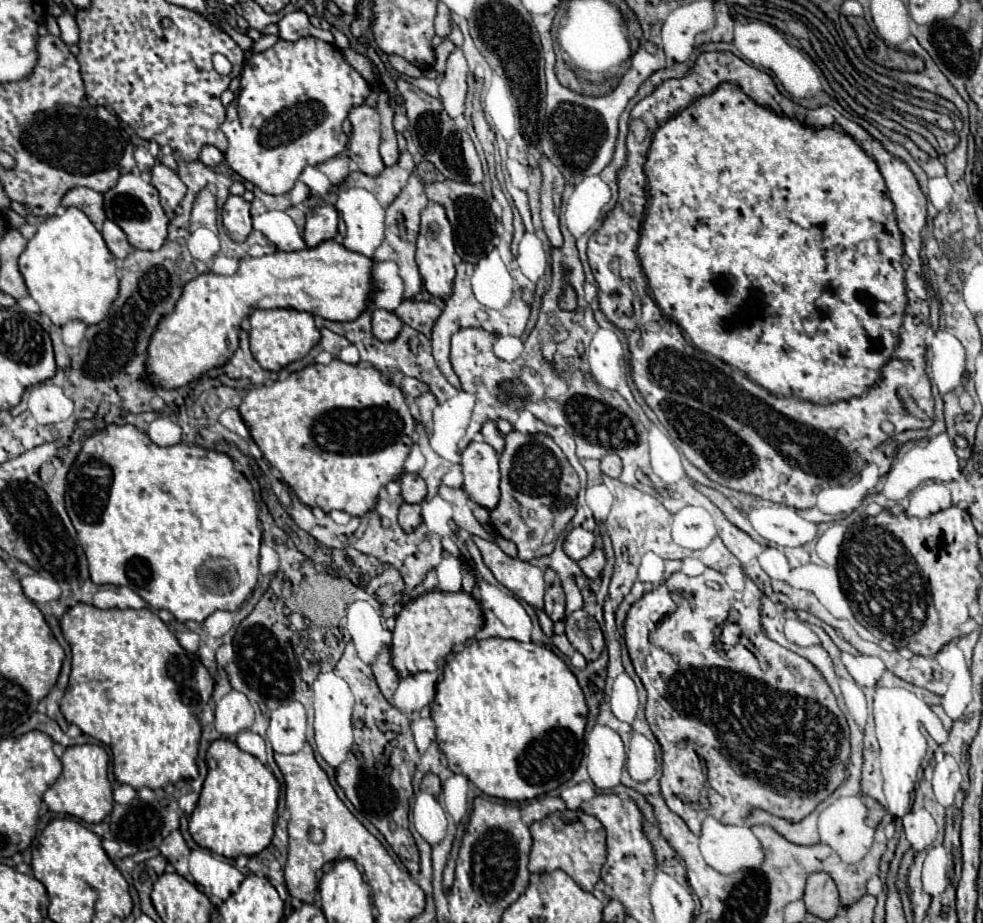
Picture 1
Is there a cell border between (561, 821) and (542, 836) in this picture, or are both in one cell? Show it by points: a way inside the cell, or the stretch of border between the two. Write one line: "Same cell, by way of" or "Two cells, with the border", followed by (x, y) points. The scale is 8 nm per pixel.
Same cell, by way of (549, 823)

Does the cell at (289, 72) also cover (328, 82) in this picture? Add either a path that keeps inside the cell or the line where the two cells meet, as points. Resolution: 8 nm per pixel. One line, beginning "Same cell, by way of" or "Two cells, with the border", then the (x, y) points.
Same cell, by way of (307, 78)

